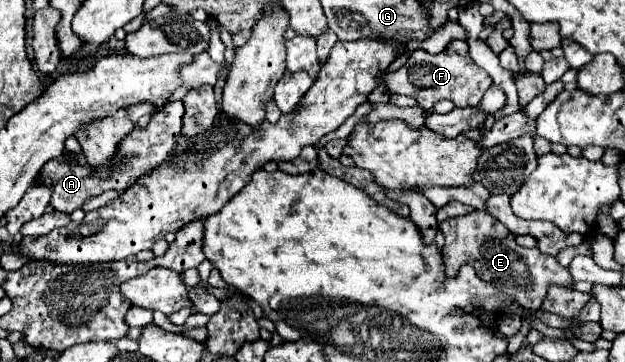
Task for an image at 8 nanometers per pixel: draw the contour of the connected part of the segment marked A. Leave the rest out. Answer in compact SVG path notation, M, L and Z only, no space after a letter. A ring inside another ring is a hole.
M173 101L167 103L163 109L159 109L151 121L147 123L147 127L135 127L133 133L129 133L117 147L117 153L109 159L109 165L103 169L93 169L91 165L83 165L81 159L75 161L73 153L65 153L61 157L55 157L51 161L47 161L39 173L37 183L45 185L51 189L51 207L55 211L63 211L63 213L73 213L75 209L79 209L89 197L97 197L105 191L125 191L127 187L131 187L133 183L137 183L139 177L143 177L145 173L149 173L149 169L155 169L157 165L161 165L161 161L165 161L169 157L169 153L173 151L177 137L181 135L181 117L183 117L183 103L181 101Z

